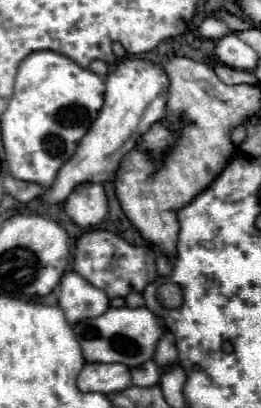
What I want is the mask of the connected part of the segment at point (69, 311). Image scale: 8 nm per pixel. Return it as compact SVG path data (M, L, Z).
M69 271L63 275L59 285L59 307L73 325L83 319L103 315L109 307L109 299L101 289L79 277L79 273Z

